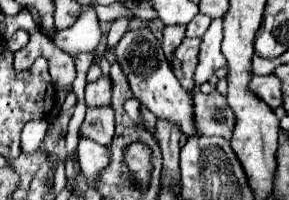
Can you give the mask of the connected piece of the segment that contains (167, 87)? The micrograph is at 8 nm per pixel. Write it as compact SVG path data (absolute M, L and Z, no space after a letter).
M148 29L128 31L116 45L116 61L120 61L120 67L124 69L134 91L134 97L144 103L158 119L166 119L168 123L176 125L184 137L200 135L192 113L192 93L180 87L178 79L172 75L168 59L164 57L164 51L160 51L158 39Z

